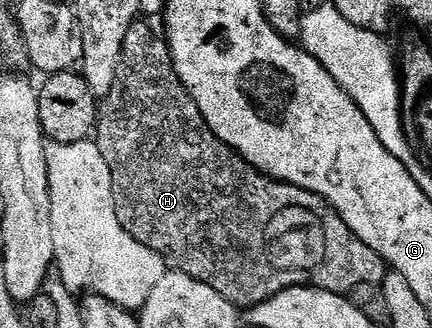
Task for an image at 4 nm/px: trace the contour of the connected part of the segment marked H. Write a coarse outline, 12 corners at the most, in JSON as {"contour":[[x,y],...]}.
{"contour":[[135,23],[100,102],[115,215],[245,311],[385,260],[210,131]]}

